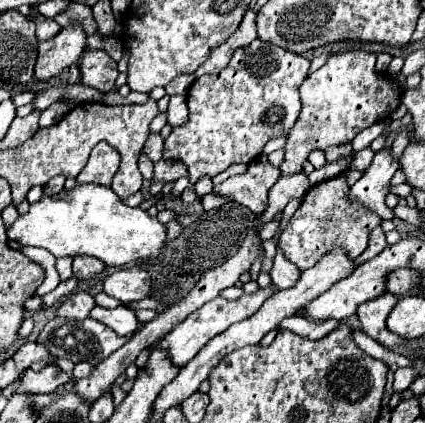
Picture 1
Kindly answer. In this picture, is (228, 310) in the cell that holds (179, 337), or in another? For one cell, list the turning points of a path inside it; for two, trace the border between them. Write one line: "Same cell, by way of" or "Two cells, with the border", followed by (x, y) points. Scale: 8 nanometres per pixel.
Same cell, by way of (205, 325)

